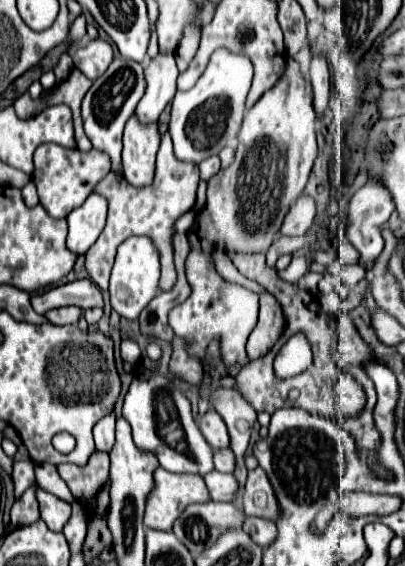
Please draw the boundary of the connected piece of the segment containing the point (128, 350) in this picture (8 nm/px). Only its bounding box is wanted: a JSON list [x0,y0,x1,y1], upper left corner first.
[120,339,142,364]

